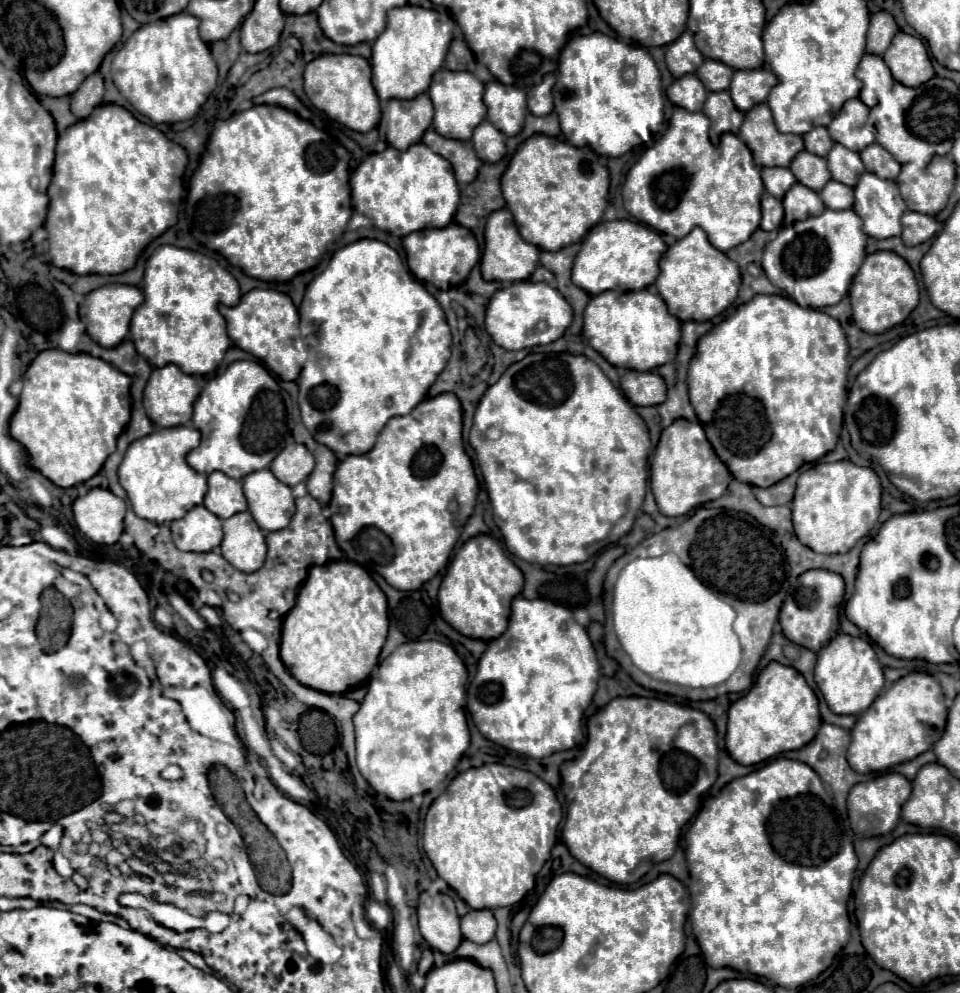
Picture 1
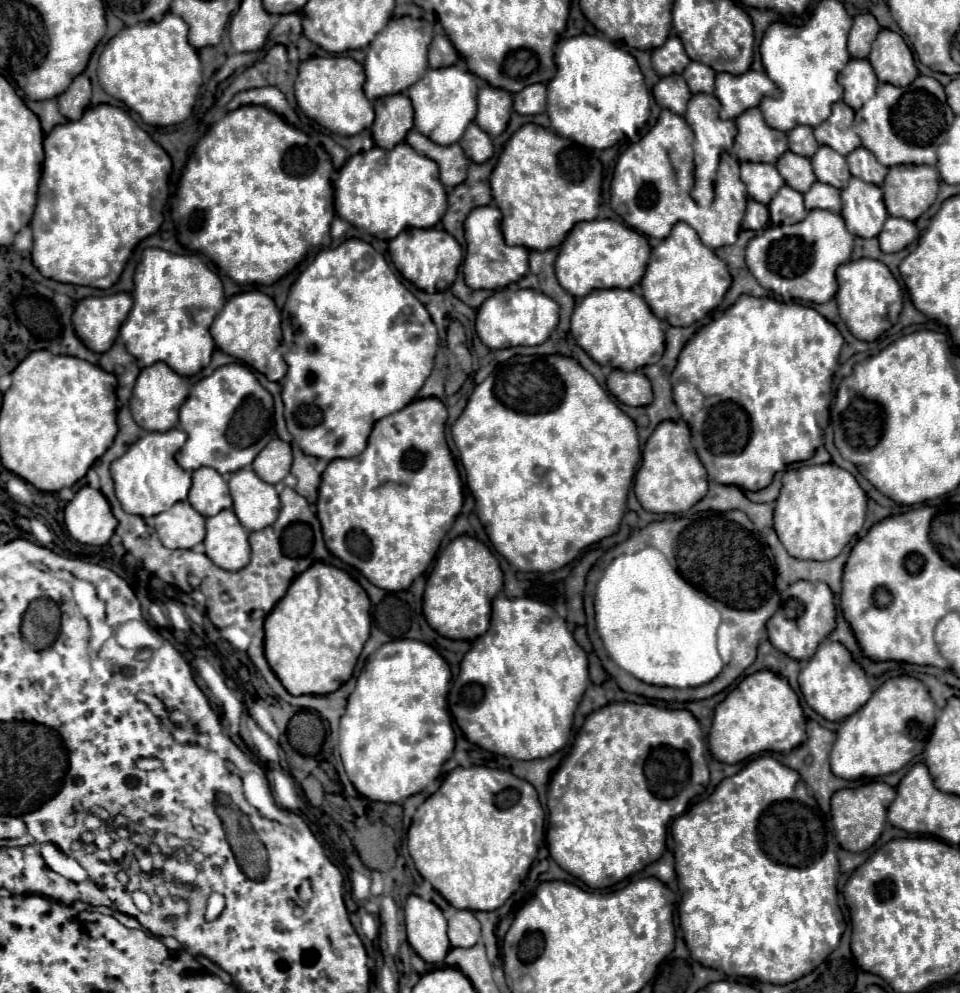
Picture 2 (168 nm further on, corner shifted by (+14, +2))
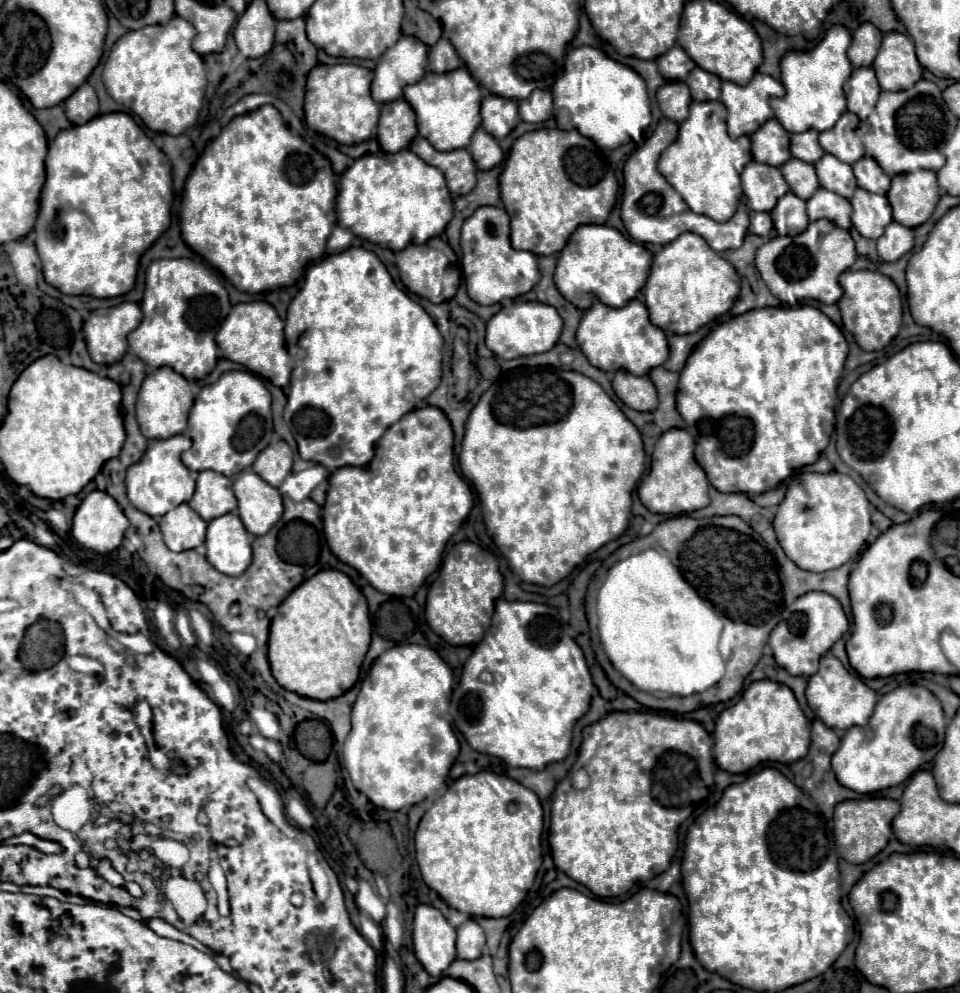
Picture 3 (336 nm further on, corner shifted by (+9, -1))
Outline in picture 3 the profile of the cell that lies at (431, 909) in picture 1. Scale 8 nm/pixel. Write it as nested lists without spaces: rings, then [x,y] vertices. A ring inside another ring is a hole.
[[[419,905],[415,911],[413,945],[415,957],[433,977],[439,977],[455,961],[455,929],[431,905]]]

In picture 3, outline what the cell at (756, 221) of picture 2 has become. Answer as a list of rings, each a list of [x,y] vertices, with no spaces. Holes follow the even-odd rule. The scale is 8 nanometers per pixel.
[[[751,211],[749,213],[749,233],[755,233],[755,235],[769,235],[771,229],[773,229],[773,221],[769,217],[769,213],[755,213]]]

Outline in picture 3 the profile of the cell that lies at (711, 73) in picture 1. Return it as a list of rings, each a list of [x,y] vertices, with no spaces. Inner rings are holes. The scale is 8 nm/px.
[[[695,67],[685,83],[691,89],[693,101],[717,101],[721,95],[721,79],[701,67]]]

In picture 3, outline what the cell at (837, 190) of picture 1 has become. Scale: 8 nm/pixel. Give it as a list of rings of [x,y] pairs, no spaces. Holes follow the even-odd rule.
[[[819,187],[815,195],[807,199],[807,217],[809,221],[827,219],[835,223],[839,229],[849,229],[851,227],[851,203],[841,195]]]

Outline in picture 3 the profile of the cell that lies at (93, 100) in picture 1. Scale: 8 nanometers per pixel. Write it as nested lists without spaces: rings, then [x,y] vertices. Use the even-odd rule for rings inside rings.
[[[83,83],[83,87],[79,87],[65,101],[65,113],[67,113],[67,119],[73,125],[83,125],[83,123],[91,121],[99,113],[99,103],[97,103],[95,89],[89,83]]]

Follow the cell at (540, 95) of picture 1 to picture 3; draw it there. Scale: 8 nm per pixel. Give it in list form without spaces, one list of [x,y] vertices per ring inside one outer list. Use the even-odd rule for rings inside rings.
[[[533,91],[529,99],[519,103],[519,115],[527,123],[543,123],[551,117],[553,99],[549,91]]]

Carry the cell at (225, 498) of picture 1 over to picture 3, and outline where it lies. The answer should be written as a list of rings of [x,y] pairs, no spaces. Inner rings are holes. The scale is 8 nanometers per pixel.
[[[201,471],[189,507],[205,521],[235,511],[237,499],[231,489],[231,479],[217,471]]]

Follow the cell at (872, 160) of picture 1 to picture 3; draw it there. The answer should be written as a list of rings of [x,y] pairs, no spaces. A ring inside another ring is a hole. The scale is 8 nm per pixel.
[[[863,157],[853,165],[853,173],[857,177],[857,185],[869,193],[885,195],[889,191],[891,177],[883,173],[883,169],[871,157]]]

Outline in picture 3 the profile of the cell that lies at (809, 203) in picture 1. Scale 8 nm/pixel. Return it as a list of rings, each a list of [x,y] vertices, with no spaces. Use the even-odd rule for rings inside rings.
[[[787,193],[779,199],[779,203],[771,211],[771,219],[779,235],[799,235],[809,225],[805,201],[793,193]]]

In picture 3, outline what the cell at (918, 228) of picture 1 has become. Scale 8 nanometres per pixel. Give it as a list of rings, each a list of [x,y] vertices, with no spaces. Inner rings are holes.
[[[893,221],[891,225],[887,225],[887,231],[877,239],[877,257],[881,261],[897,261],[913,249],[913,243],[913,229]]]

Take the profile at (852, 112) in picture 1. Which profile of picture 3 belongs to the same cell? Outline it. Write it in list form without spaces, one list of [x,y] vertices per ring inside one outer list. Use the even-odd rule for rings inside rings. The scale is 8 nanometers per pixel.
[[[849,111],[843,113],[833,129],[819,133],[819,145],[827,153],[841,159],[843,163],[853,165],[865,155],[863,143],[855,135],[857,125],[859,125],[859,117],[855,113],[849,113]]]

